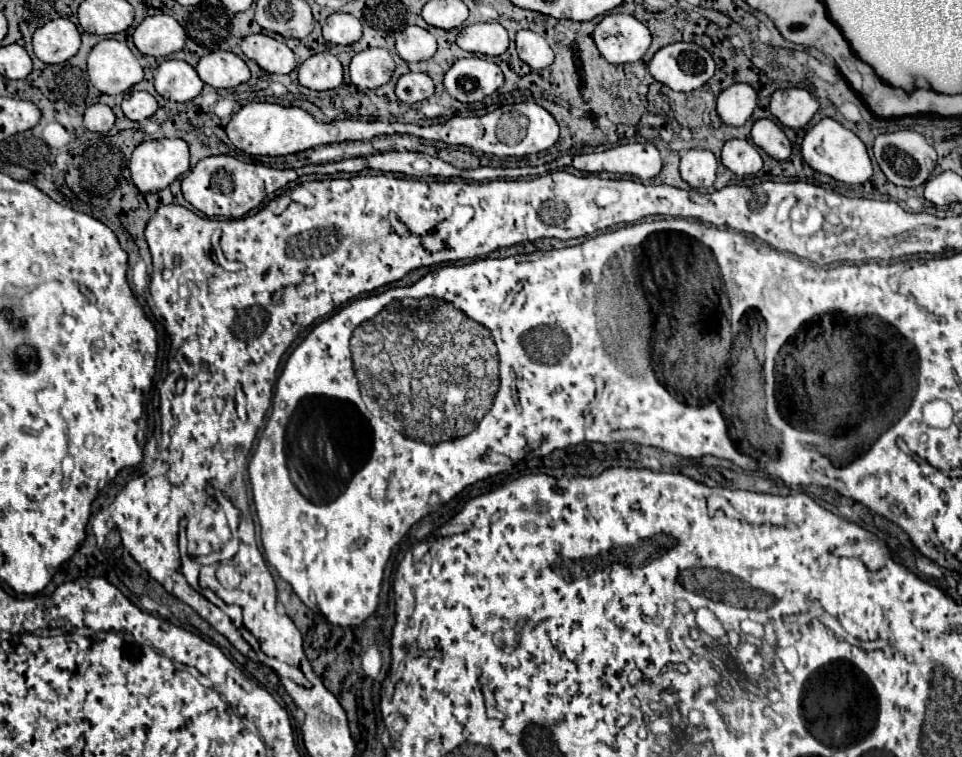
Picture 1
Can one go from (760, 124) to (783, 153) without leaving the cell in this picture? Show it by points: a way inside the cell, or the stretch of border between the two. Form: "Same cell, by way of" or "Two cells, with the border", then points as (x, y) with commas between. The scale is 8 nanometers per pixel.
Same cell, by way of (766, 141)

